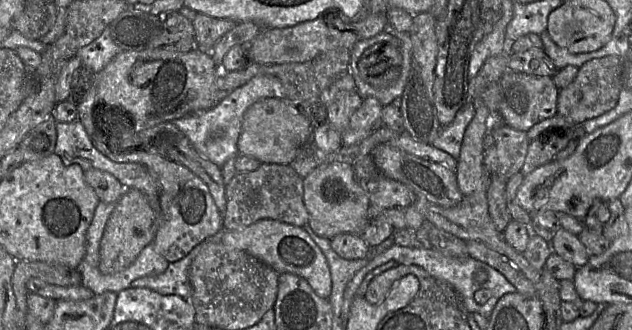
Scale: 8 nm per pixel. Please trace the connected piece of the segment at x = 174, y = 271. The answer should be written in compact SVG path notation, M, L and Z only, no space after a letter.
M224 229L199 243L182 259L171 262L166 270L156 276L145 276L134 280L130 288L148 288L161 295L178 295L186 301L191 301L192 288L189 282L189 268L203 245L208 242L221 242Z

